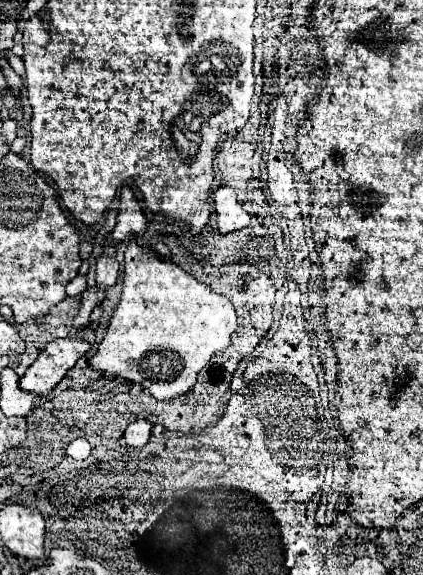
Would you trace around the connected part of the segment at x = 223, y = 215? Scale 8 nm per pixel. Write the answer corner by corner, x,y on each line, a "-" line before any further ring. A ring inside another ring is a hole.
218,185
214,191
214,213
220,231
236,231
250,225
250,215
234,199
234,191
230,191
230,187

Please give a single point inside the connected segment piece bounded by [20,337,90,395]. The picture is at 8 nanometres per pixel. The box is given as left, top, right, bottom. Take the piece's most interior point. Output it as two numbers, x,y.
58,356

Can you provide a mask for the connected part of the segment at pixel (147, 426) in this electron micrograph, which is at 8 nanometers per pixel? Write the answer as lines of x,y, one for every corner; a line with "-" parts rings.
138,419
138,421
132,421
128,427
126,427
126,433
124,433
124,439
130,447
142,447
148,443
150,439
150,431
152,431
152,423
150,421
144,421
144,419

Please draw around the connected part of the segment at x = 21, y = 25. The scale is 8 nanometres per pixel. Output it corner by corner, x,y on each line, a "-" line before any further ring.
32,15
30,19
18,21
18,31
16,31
16,37
14,37
16,43
20,43
20,45
26,45
26,43
46,45
48,39
50,39
50,35
48,35
48,29
46,29
40,15

